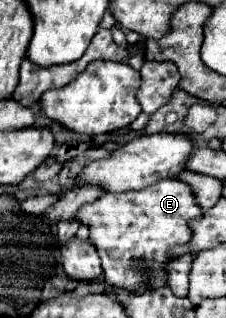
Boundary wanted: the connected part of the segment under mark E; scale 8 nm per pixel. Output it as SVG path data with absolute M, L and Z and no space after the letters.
M159 180L137 192L103 194L95 202L83 204L75 220L89 226L89 240L103 262L105 282L135 290L139 286L159 288L165 284L167 274L163 266L169 262L165 250L175 244L187 244L191 240L187 222L201 216L201 208L187 184L179 180Z

